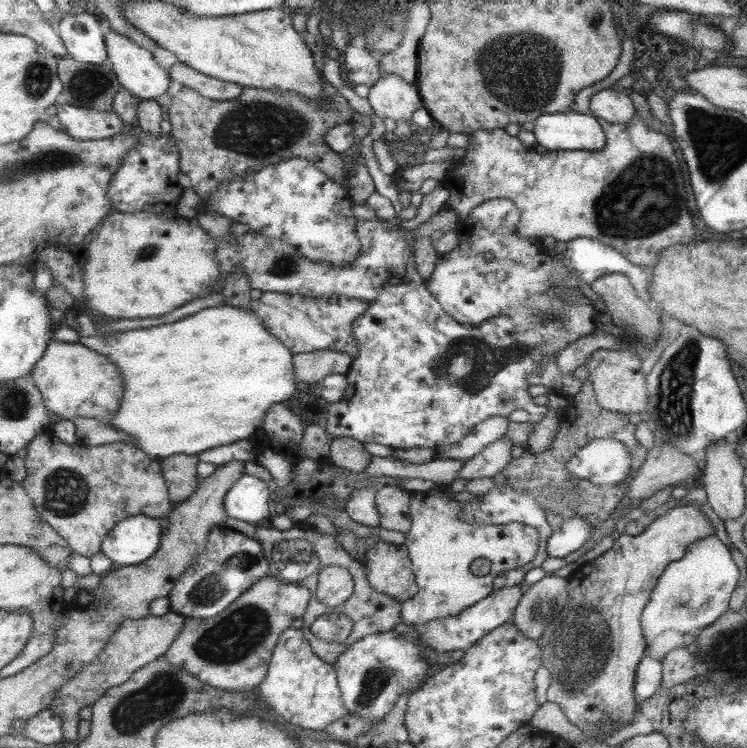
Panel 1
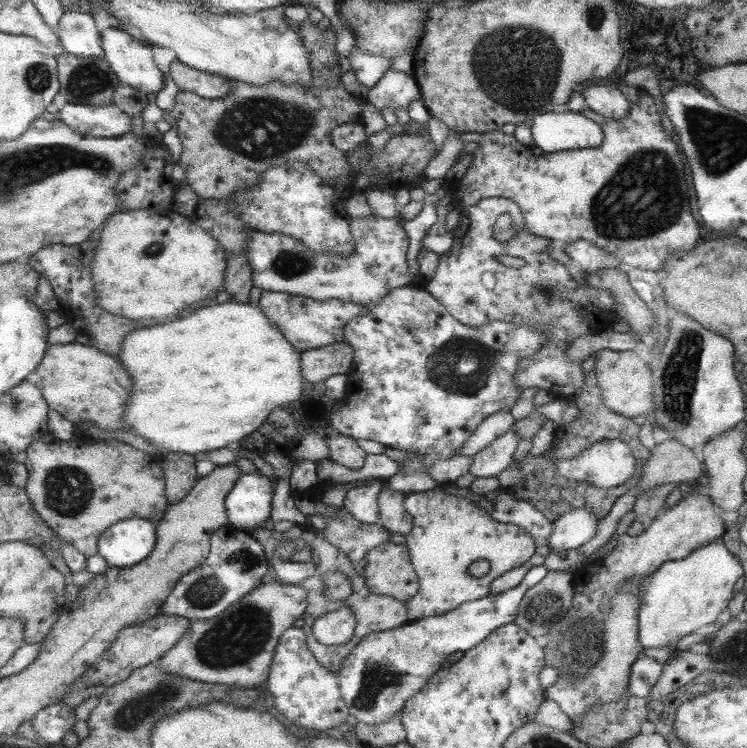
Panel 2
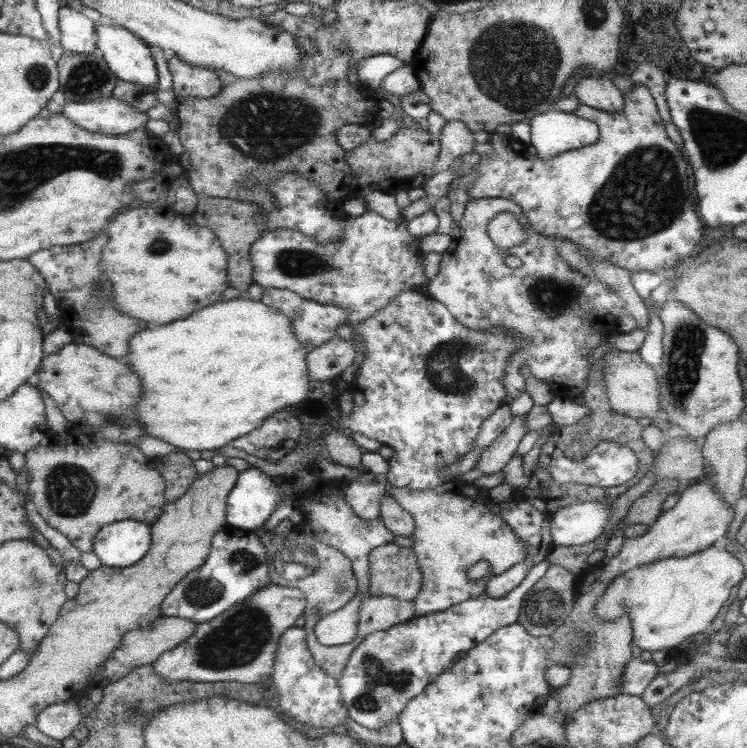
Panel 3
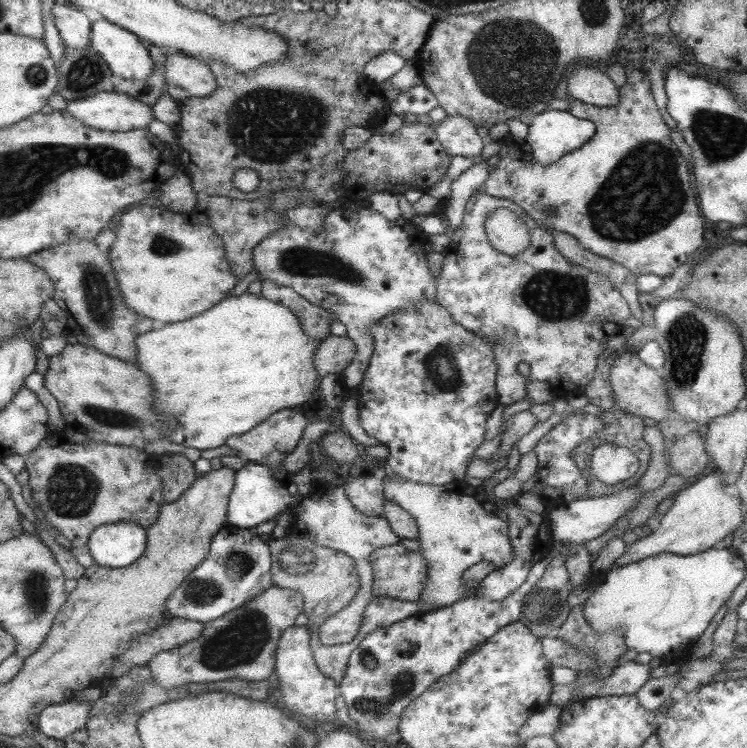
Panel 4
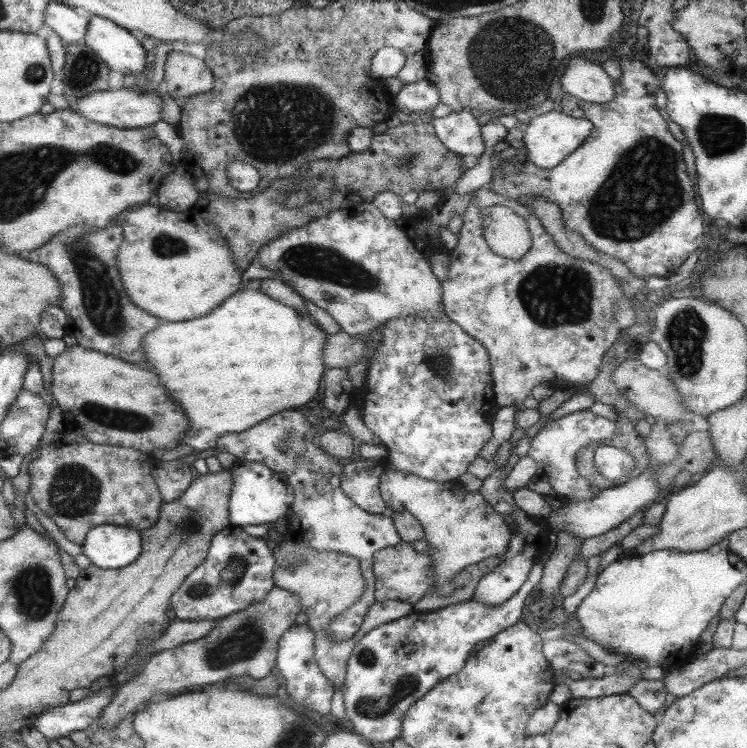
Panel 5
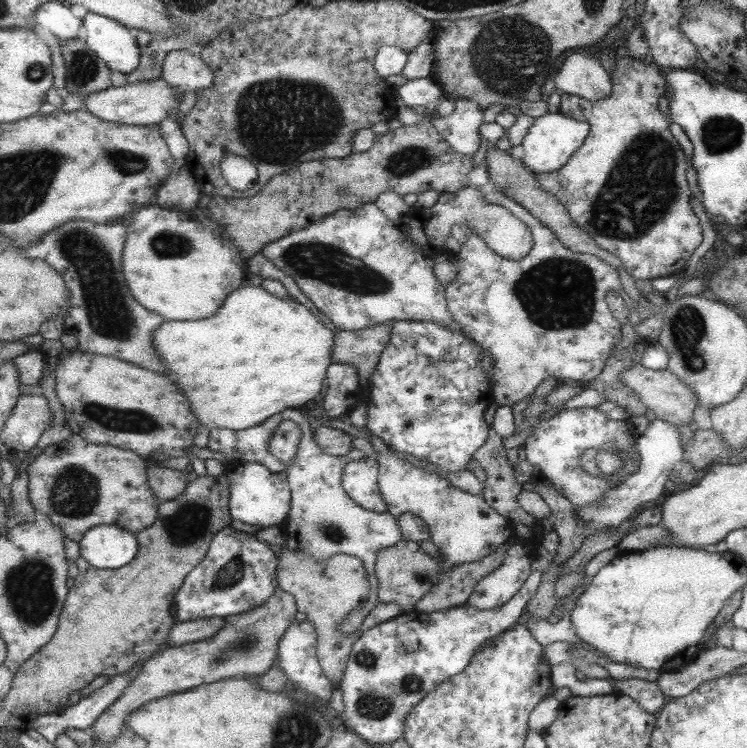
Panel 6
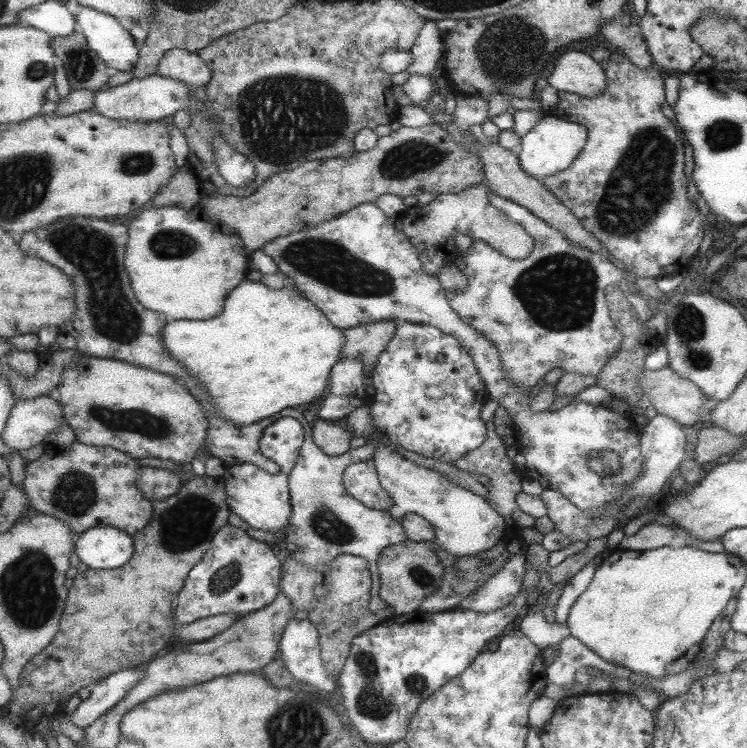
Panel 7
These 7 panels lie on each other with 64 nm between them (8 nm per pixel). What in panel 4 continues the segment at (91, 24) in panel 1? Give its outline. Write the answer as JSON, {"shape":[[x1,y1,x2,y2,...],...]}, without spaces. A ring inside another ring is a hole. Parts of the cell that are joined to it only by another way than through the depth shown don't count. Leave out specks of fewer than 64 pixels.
{"shape":[[57,1,50,8,50,17,65,48,88,48,92,22,78,8]]}

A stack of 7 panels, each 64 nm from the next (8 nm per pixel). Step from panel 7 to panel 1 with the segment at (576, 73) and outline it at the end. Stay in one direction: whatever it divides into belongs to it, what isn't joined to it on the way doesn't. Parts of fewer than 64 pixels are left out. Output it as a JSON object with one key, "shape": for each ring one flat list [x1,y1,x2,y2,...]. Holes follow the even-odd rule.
{"shape":[[604,85,591,94,587,110,593,117,611,124,625,124,636,112,625,91,611,90]]}

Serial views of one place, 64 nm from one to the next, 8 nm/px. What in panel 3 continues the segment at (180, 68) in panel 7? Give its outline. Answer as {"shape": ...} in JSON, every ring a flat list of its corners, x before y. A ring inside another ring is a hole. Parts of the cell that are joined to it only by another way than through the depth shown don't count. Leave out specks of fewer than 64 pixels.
{"shape":[[175,56,166,60,166,64,171,75,175,99,179,97,213,98,223,88,222,82,219,81,213,69,187,64,187,61]]}

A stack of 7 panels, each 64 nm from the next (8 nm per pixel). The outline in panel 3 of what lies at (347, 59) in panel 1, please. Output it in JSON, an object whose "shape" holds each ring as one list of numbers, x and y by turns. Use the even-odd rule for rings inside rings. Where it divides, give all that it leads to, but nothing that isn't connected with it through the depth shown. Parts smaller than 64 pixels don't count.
{"shape":[[390,54,368,56,356,67,359,84,371,90,377,90,383,78,402,64,404,61]]}

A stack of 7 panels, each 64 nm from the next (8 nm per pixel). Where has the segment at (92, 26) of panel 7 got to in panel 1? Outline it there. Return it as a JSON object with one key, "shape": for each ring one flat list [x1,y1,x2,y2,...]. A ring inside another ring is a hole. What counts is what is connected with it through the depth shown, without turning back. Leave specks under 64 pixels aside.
{"shape":[[113,30,104,34,104,45,106,58,111,63,116,80,129,94,133,94,139,100,153,100,166,93,170,79,167,73,155,64,148,50]]}

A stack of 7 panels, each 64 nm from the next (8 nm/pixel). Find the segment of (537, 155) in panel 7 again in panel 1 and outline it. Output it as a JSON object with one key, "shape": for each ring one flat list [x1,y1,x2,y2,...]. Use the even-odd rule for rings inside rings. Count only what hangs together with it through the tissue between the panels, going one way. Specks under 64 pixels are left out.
{"shape":[[544,114,535,119,532,129,537,145,546,151,597,152,606,146,602,126,590,114]]}

